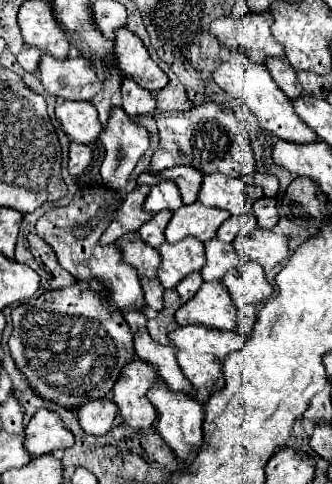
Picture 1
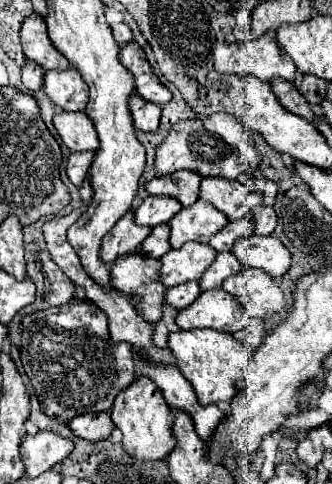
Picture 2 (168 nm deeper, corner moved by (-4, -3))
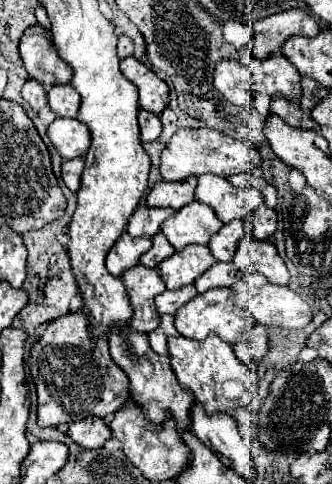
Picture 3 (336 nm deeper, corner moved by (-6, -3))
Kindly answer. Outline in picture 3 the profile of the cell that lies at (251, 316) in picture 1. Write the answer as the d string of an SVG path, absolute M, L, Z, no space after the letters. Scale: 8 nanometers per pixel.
M254 324L250 332L244 336L244 340L234 344L236 358L240 358L240 362L252 368L258 366L258 362L266 356L266 352L268 352L268 336L262 324Z

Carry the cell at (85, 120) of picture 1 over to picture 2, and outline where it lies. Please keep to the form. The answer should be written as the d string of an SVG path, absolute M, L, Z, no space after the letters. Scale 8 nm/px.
M64 110L54 116L54 128L72 152L98 150L98 134L94 134L94 124L86 114Z

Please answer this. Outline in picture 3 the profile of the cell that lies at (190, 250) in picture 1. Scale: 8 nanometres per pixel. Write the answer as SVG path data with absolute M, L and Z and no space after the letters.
M186 246L182 252L176 252L160 262L158 270L166 284L166 290L178 290L186 284L192 284L214 262L216 258L208 246Z

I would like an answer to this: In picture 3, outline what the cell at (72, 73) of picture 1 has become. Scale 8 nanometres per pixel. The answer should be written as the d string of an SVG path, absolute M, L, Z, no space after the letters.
M58 84L48 90L48 106L56 116L76 118L80 108L80 94L72 88L72 84Z

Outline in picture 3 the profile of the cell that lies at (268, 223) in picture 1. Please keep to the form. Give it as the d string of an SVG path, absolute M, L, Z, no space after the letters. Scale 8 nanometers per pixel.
M258 206L246 222L250 224L254 238L268 240L276 230L276 212L268 206Z

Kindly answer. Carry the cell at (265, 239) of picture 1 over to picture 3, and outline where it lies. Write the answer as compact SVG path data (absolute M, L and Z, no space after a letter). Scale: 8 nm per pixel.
M244 236L236 248L232 262L238 266L242 274L258 272L278 286L288 284L290 274L284 260L278 256L278 250L268 240L256 240L252 236Z

